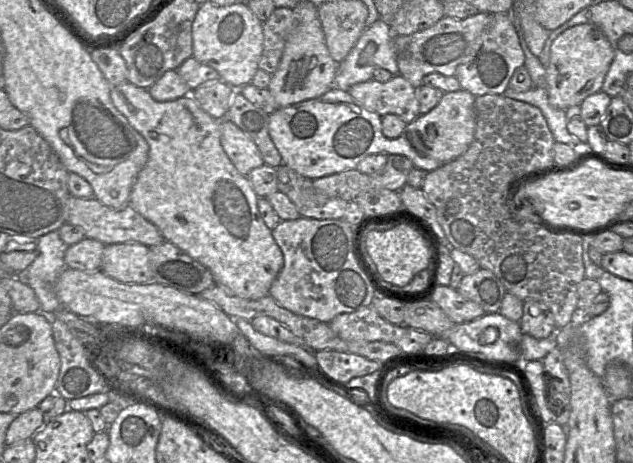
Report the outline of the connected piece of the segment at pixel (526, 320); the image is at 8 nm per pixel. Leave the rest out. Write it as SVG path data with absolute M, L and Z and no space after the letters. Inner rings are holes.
M536 300L523 302L523 315L519 324L524 334L542 339L557 332L554 316L548 306Z

